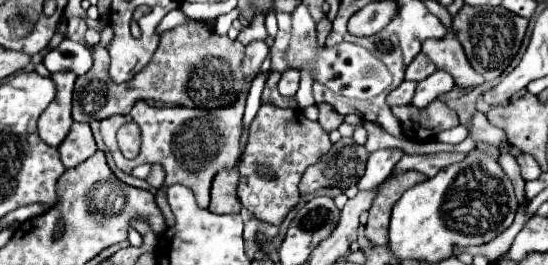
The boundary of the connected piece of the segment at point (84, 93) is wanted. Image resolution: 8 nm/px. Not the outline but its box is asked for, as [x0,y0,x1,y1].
[73,20,245,122]

